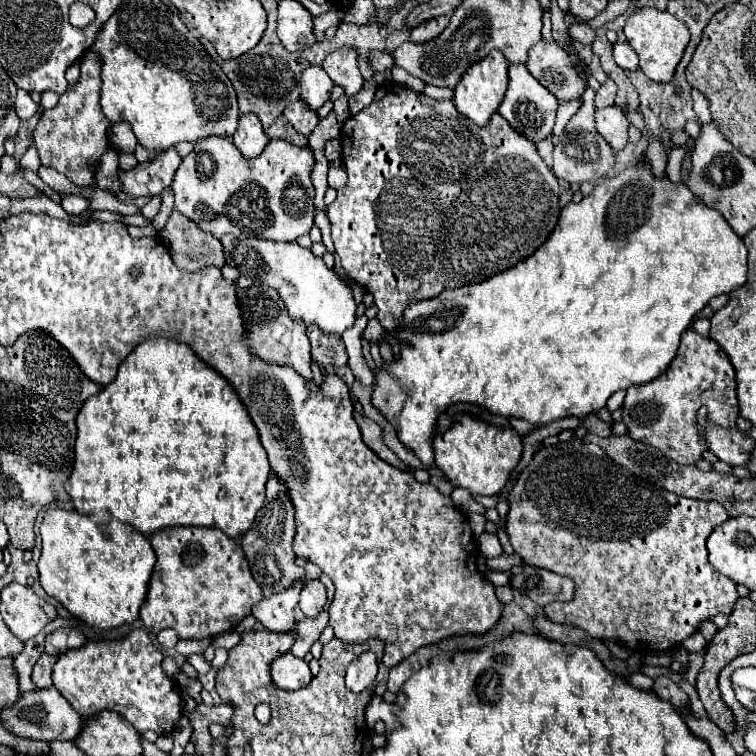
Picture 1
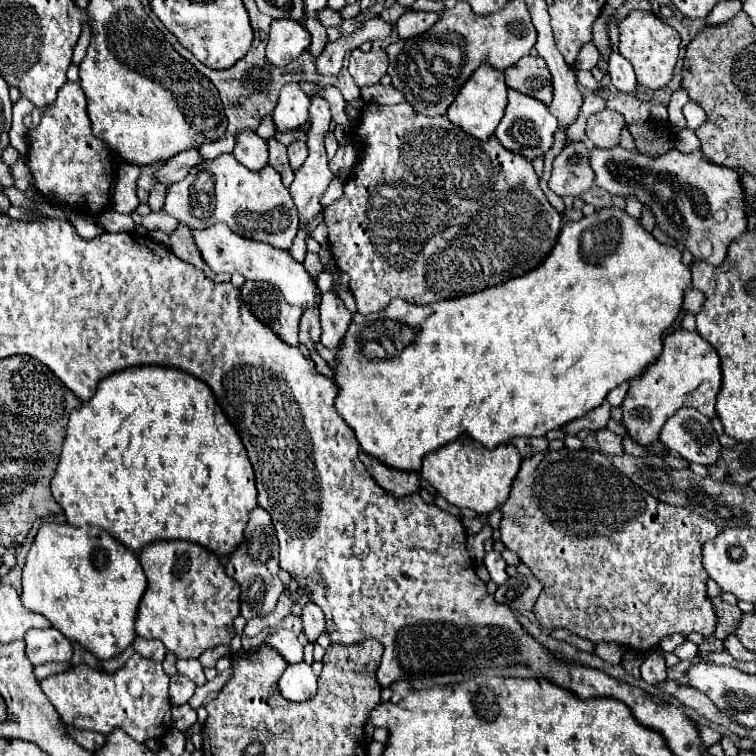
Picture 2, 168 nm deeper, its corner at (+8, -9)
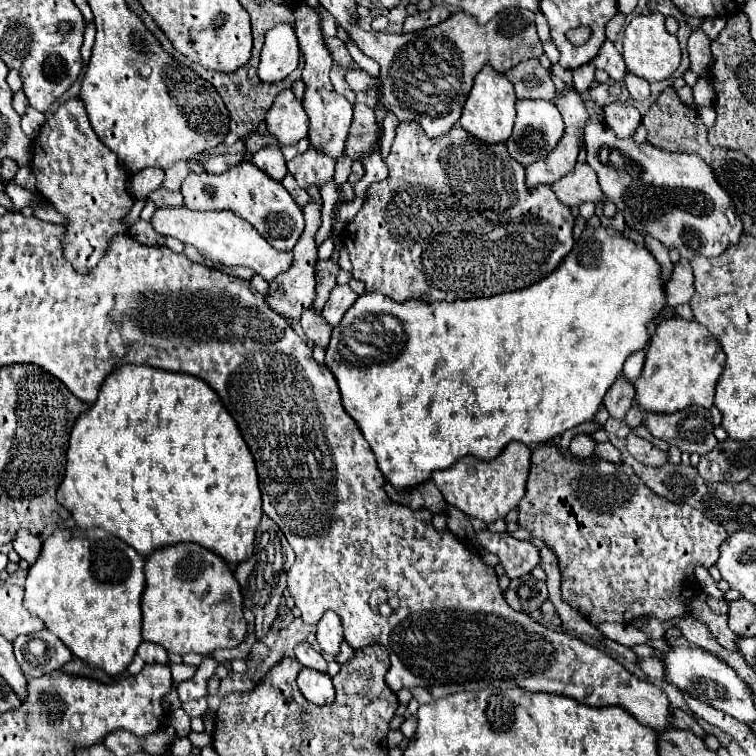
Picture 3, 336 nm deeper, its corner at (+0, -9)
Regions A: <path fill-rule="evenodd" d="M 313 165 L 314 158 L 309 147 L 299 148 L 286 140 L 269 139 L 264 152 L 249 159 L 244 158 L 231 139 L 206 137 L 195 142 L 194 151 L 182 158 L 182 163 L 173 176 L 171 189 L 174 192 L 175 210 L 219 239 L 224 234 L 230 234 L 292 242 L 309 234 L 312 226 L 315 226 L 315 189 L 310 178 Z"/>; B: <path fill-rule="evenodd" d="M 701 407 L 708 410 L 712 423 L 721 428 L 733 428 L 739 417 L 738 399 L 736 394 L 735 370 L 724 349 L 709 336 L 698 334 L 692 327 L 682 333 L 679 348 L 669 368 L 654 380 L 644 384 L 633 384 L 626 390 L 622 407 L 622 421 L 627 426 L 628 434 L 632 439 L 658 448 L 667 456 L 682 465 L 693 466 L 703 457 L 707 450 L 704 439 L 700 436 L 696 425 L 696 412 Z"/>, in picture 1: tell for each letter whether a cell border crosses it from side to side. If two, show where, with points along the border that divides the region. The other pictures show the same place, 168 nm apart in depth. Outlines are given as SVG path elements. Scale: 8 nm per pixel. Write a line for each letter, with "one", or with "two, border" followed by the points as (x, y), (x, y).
A: one
B: one

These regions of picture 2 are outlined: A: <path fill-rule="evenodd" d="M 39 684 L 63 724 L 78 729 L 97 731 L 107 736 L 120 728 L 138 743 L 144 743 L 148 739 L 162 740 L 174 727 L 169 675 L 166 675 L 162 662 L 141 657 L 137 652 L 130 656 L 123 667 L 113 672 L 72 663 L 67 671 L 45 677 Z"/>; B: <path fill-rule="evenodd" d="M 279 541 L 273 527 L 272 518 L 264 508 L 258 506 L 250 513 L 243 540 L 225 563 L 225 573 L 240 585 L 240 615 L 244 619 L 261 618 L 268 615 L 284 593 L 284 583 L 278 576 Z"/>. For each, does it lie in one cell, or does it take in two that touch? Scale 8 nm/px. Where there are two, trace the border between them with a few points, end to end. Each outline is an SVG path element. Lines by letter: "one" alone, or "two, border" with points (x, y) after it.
A: one
B: one

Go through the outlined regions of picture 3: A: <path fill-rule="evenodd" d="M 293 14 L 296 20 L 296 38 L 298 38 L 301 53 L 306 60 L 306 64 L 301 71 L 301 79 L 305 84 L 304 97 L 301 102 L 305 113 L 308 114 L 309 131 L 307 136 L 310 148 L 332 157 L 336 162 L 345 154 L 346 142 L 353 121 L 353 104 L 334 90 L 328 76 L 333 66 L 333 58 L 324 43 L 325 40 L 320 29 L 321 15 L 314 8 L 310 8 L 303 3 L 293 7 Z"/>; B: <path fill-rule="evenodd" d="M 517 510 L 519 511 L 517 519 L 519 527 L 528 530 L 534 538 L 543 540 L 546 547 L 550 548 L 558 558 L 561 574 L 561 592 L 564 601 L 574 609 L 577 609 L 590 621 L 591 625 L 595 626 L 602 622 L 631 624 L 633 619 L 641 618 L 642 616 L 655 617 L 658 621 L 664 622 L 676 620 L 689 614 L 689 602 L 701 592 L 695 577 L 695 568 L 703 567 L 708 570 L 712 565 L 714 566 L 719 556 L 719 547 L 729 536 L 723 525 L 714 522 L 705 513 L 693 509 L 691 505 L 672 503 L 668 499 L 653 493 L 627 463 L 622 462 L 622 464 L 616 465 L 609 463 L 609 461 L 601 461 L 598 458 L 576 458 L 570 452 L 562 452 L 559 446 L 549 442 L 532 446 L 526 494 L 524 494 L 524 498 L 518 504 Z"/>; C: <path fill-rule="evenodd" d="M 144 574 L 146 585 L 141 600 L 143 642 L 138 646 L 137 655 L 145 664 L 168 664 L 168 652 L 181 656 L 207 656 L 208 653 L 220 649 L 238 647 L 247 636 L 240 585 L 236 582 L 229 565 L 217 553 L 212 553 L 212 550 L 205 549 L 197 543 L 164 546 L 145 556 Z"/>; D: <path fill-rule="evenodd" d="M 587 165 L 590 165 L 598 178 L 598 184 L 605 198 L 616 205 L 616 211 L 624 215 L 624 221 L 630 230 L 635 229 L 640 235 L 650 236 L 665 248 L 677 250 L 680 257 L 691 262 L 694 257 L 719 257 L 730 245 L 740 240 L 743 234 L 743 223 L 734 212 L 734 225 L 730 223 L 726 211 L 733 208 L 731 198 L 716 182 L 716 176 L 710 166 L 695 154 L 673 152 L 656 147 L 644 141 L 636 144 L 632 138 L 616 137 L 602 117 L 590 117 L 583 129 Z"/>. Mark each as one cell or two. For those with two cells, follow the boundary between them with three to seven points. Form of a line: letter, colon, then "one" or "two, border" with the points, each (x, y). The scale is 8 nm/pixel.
A: one
B: one
C: two, border (143, 641), (155, 642), (167, 652)
D: one

